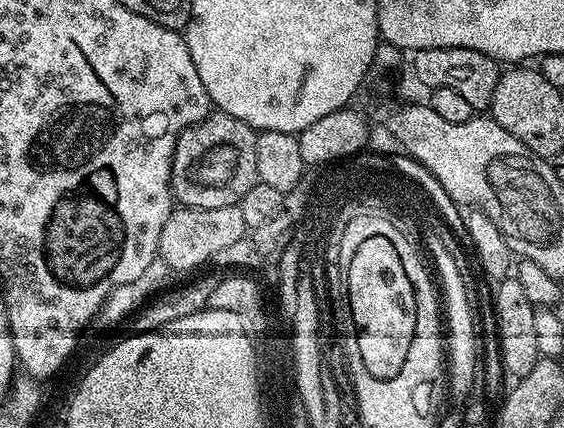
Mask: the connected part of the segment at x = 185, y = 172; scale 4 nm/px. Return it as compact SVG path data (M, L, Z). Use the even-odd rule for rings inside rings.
M220 111L210 112L209 116L204 117L199 123L188 125L179 135L179 139L175 143L175 151L173 152L173 162L171 163L171 175L169 176L169 190L173 192L174 202L178 206L187 209L206 209L207 207L231 207L237 205L243 199L243 195L247 195L247 191L251 191L251 187L257 184L257 168L255 167L255 139L257 133L248 125L239 119L235 119L231 115Z

